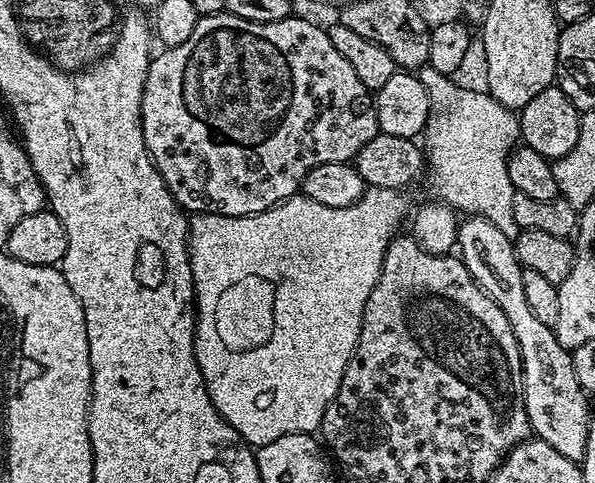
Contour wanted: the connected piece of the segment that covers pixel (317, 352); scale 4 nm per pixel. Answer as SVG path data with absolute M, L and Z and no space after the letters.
M368 188L356 204L331 208L322 206L322 202L314 202L309 196L297 194L253 216L223 216L202 212L189 219L188 257L196 291L194 354L202 370L206 390L218 410L220 419L230 422L230 426L234 426L236 433L253 449L266 446L286 434L312 434L319 429L326 414L326 406L330 406L334 394L338 394L338 386L342 386L342 374L356 349L364 317L364 304L370 298L370 290L374 290L378 282L388 244L392 237L401 231L400 219L404 216L404 200L400 196L403 195L398 194L395 188Z

